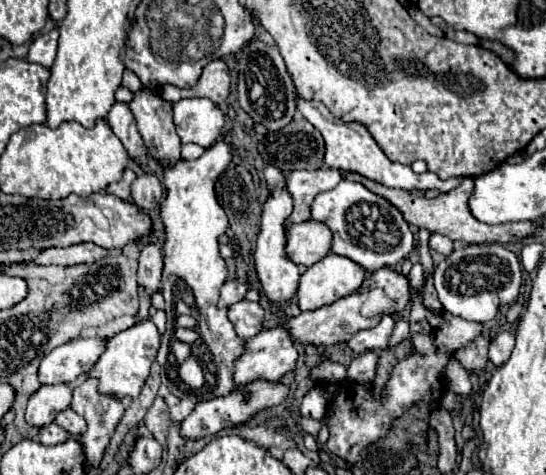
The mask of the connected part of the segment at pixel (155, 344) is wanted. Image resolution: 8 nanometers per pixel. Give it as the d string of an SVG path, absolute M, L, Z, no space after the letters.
M145 318L145 320L137 322L135 326L115 334L111 340L107 340L107 348L99 356L99 360L93 366L93 370L89 372L89 376L99 378L99 390L103 394L115 394L117 398L123 398L123 396L135 398L135 396L139 396L139 392L149 376L149 370L151 370L151 364L155 362L159 346L161 346L161 334L157 332L157 326L153 324L153 320Z

